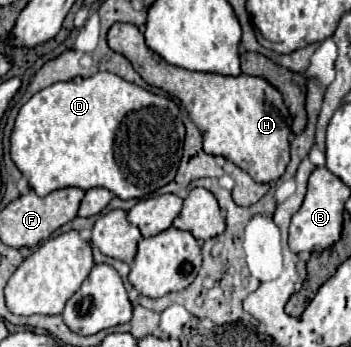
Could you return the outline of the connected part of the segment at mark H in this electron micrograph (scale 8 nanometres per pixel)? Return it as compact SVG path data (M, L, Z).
M116 22L108 32L108 46L126 56L142 80L176 96L188 110L192 122L202 132L202 148L206 154L224 156L240 166L256 182L268 184L278 180L290 162L290 126L292 118L282 102L280 92L264 78L254 76L220 76L206 72L190 72L164 62L144 44L144 34L134 24Z

